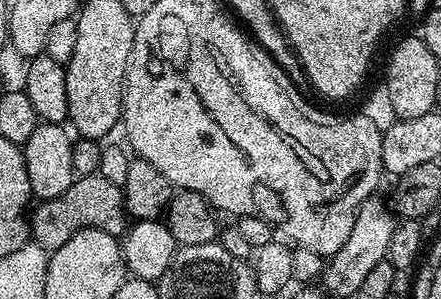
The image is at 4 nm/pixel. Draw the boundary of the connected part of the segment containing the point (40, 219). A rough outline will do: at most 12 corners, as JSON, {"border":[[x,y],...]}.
{"border":[[99,173],[39,201],[30,238],[47,252],[93,226],[128,229],[123,187]]}

